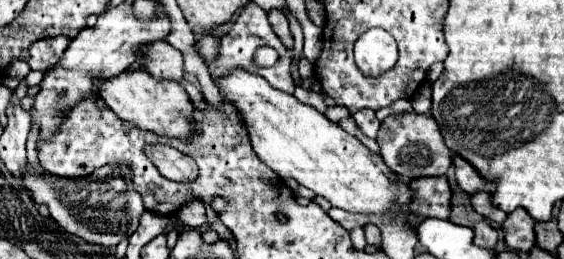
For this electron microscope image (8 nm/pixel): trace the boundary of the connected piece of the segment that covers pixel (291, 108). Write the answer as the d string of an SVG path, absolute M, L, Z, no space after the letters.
M234 67L228 75L218 77L218 89L220 97L238 111L258 159L282 179L296 179L344 211L370 215L390 211L394 205L404 205L408 213L412 195L408 185L390 173L380 155L374 155L354 135L346 133L314 107L268 85L264 77L244 67Z

